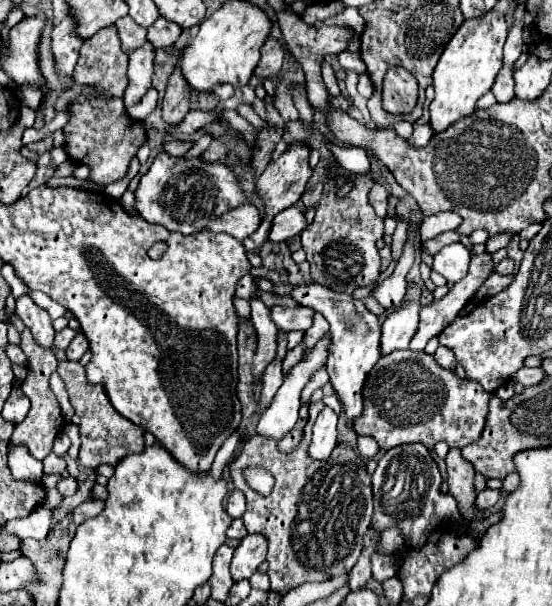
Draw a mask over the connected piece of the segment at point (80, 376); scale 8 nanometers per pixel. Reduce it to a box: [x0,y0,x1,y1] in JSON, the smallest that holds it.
[57,361,145,469]

